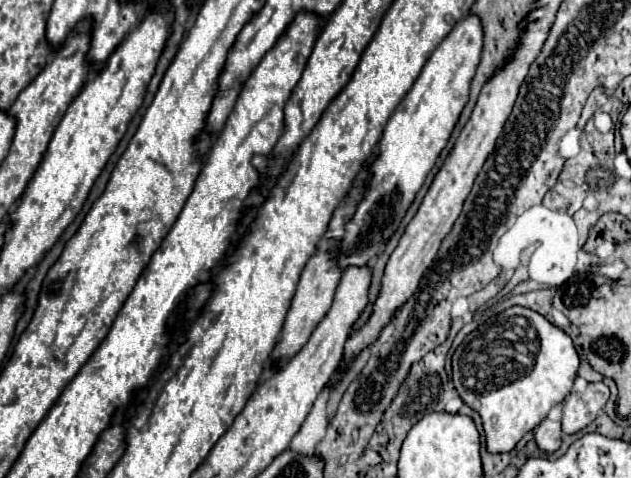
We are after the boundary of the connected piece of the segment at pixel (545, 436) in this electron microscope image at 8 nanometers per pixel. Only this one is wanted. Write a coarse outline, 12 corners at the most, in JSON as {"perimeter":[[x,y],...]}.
{"perimeter":[[547,418],[535,428],[543,452],[561,446],[561,422]]}

